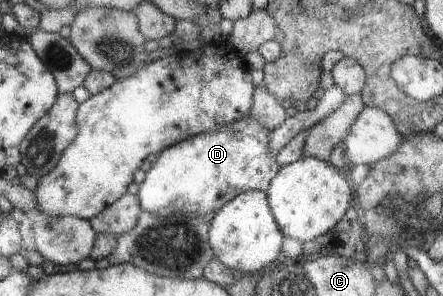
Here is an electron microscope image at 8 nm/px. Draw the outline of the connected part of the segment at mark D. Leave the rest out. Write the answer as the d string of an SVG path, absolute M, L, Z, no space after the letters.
M244 116L228 126L218 126L216 132L192 136L168 148L140 184L138 195L144 211L166 218L174 214L209 217L244 191L266 192L280 168L268 148L270 134L257 120Z

